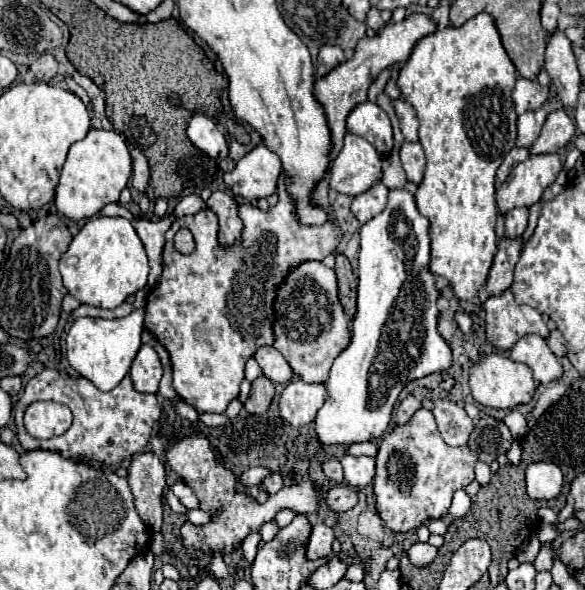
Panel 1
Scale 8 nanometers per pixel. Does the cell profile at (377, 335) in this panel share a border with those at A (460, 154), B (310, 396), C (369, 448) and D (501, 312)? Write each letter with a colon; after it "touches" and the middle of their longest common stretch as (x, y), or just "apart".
A: touches (429, 233)
B: touches (323, 402)
C: touches (361, 442)
D: apart

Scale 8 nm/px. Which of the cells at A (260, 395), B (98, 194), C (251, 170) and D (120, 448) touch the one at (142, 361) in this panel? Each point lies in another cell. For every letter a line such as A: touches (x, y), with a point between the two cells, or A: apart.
A: apart
B: apart
C: apart
D: touches (139, 390)

